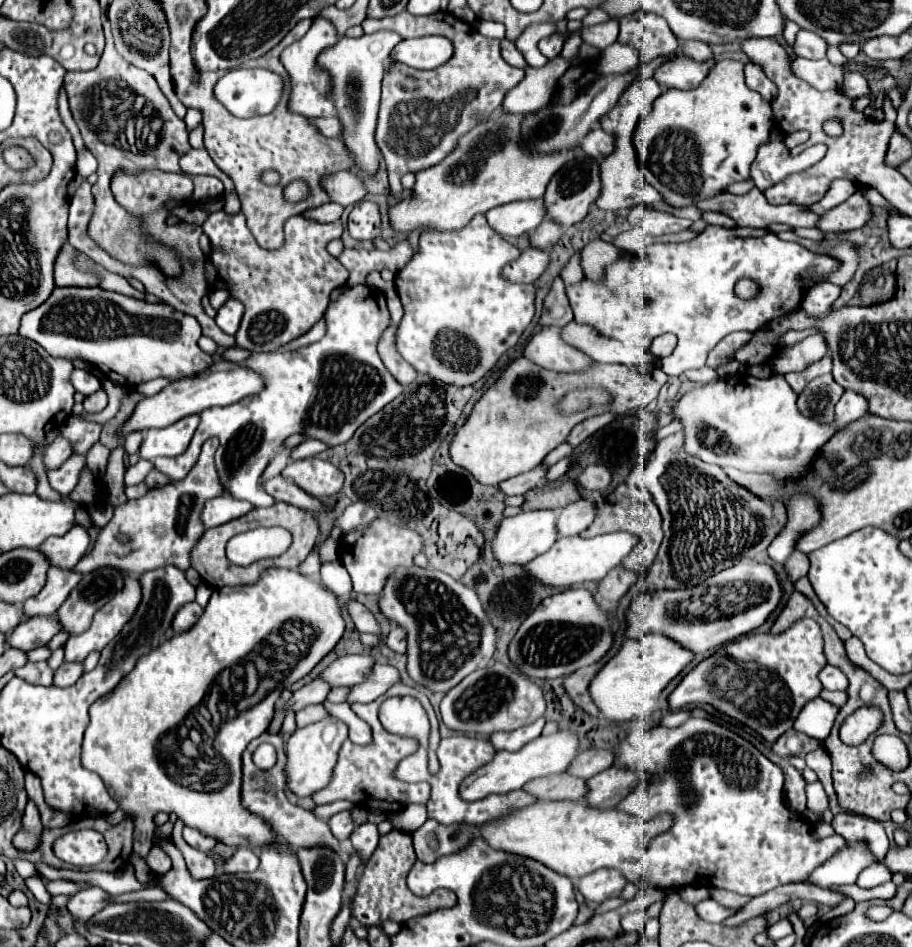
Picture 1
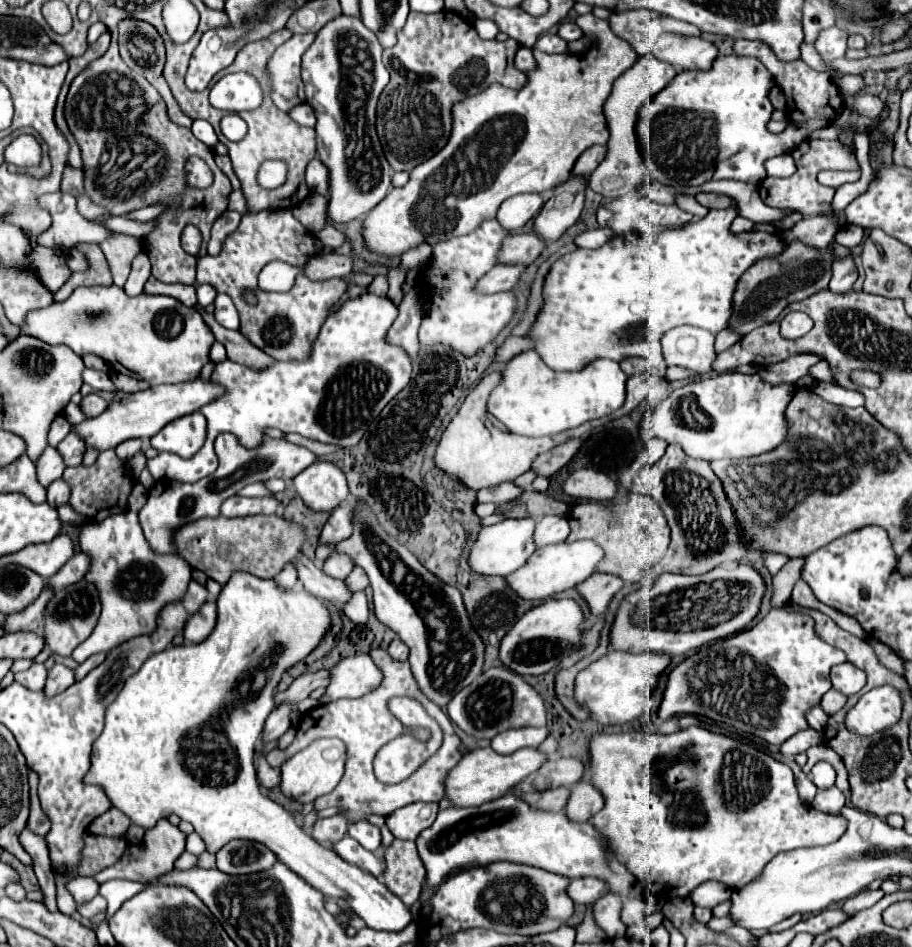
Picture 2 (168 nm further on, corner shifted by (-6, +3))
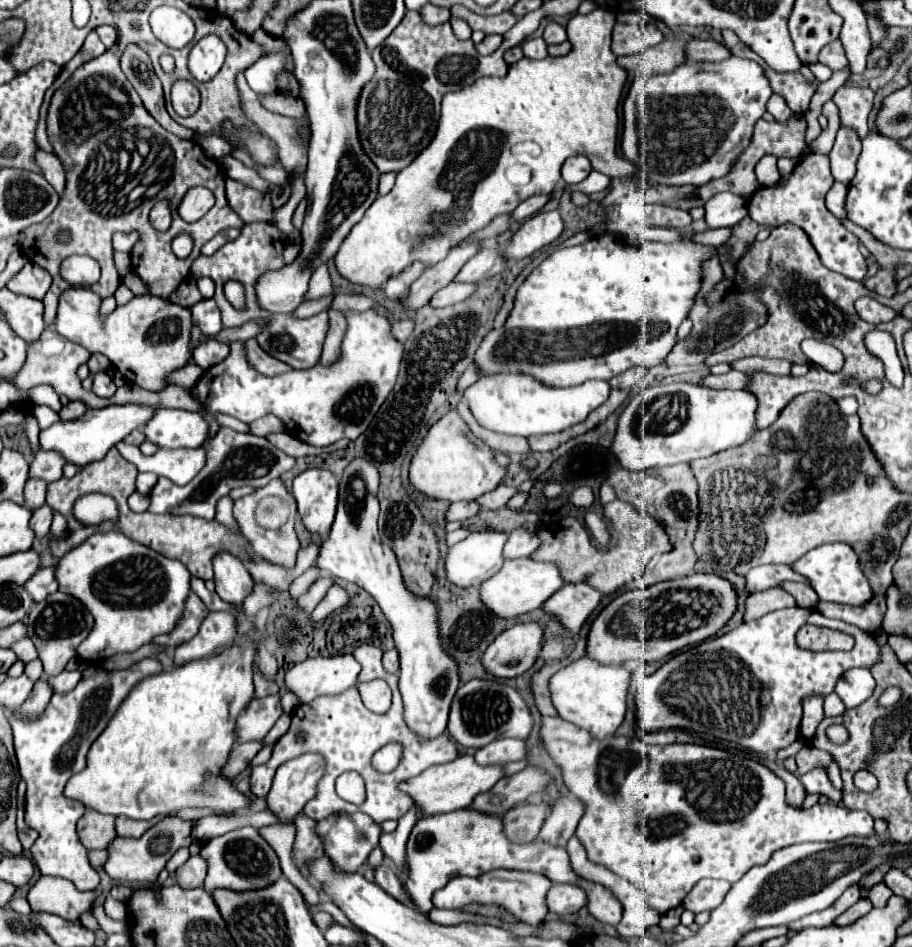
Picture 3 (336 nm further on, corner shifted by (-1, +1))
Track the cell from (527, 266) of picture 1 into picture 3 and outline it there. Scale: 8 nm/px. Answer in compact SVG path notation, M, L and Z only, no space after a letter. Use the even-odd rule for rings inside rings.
M452 282L446 288L442 288L440 292L436 292L436 296L432 296L428 306L432 306L432 308L452 306L452 304L468 298L474 290L476 290L476 284L458 284L458 282Z

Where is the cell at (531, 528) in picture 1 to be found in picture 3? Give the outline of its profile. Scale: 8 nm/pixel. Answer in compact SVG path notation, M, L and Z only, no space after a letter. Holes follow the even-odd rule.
M472 532L466 540L448 548L446 578L460 588L478 588L502 568L504 532Z

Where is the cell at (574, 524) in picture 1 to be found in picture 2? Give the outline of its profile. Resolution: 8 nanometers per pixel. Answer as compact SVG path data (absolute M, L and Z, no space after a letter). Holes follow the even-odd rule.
M543 516L535 528L537 546L563 542L569 536L569 520L563 516Z

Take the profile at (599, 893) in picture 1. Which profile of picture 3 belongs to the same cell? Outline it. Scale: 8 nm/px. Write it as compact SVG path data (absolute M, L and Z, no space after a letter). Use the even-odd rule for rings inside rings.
M552 884L546 896L546 904L554 914L574 914L586 904L586 894L574 884Z

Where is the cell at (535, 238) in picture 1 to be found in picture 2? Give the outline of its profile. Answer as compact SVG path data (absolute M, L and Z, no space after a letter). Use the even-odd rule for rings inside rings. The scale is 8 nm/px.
M535 232L509 234L503 240L499 262L505 262L505 264L533 264L541 256L545 246L547 246L547 242Z

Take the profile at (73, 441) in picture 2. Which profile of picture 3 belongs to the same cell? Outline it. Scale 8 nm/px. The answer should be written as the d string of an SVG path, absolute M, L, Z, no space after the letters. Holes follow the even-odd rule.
M36 452L32 462L30 462L30 470L28 476L30 478L40 478L46 482L54 482L58 478L62 478L62 466L64 466L64 458L58 456L56 452Z

